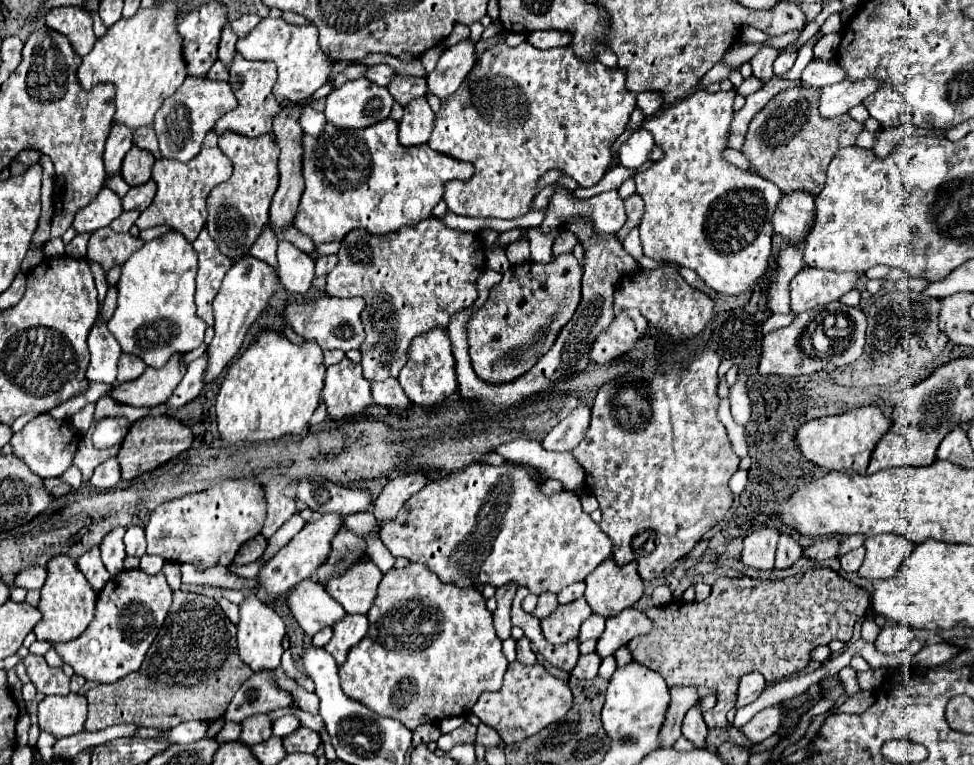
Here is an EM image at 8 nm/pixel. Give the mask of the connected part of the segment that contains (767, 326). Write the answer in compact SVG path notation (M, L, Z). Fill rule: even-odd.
M773 313L762 325L763 335L778 330L782 327L788 326L794 320L795 314L776 314Z

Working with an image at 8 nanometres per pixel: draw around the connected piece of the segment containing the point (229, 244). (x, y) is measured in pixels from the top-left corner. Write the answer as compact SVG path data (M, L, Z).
M226 133L218 139L222 153L226 153L234 163L234 173L230 181L214 187L208 197L208 231L216 241L220 251L238 259L248 253L250 245L256 241L264 225L268 223L268 209L272 197L278 189L278 155L280 149L274 137L238 137L238 133Z

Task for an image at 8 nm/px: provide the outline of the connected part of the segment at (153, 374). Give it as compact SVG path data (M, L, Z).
M174 353L162 369L146 367L146 371L138 379L118 385L112 391L112 397L120 403L134 407L162 405L170 399L170 393L174 393L184 373L186 367L182 363L182 353Z

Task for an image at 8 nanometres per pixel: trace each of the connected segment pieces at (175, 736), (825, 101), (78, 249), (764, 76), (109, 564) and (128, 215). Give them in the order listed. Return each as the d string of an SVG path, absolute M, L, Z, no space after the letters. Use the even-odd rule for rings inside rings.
M184 721L176 727L172 727L168 733L162 733L160 737L166 743L192 743L202 737L206 737L208 725L204 721Z
M862 79L862 81L840 81L830 87L820 89L818 111L822 117L836 117L848 113L848 109L860 105L864 97L878 89L878 81Z
M78 233L68 245L66 245L66 255L74 257L74 259L82 259L86 255L86 245L88 245L88 237L92 233Z
M764 45L752 59L750 59L750 65L752 65L752 71L756 77L760 77L762 81L768 81L774 73L772 73L772 63L774 59L778 57L778 49L772 47L772 45Z
M116 527L110 533L104 535L102 543L100 543L100 551L102 551L102 561L108 569L110 575L118 575L122 571L122 561L126 557L124 551L124 541L120 537L120 529L126 531L126 527Z
M124 211L118 219L114 219L110 223L110 229L114 229L116 233L128 233L128 229L134 225L138 215L140 215L140 211Z

